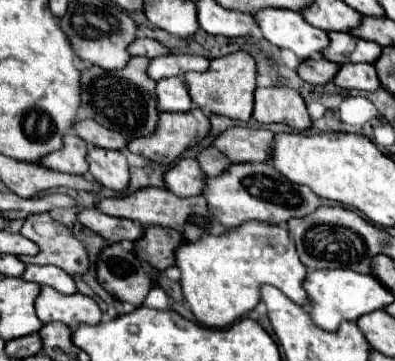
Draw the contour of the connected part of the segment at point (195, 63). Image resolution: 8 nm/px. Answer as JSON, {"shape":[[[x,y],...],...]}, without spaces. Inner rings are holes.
{"shape":[[[164,54],[156,56],[148,64],[148,76],[152,80],[168,78],[168,76],[184,76],[186,72],[204,72],[208,68],[208,58],[194,54]]]}

